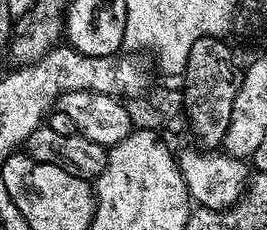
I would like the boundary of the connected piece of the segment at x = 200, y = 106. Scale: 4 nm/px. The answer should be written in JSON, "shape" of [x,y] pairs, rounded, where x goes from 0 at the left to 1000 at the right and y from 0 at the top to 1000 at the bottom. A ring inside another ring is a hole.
{"shape":[[[843,174],[742,183],[712,235],[685,326],[693,500],[708,513],[704,561],[738,596],[734,630],[772,661],[798,661],[843,613],[850,539],[865,522],[865,470],[895,370],[895,287],[873,274],[873,217]]]}

